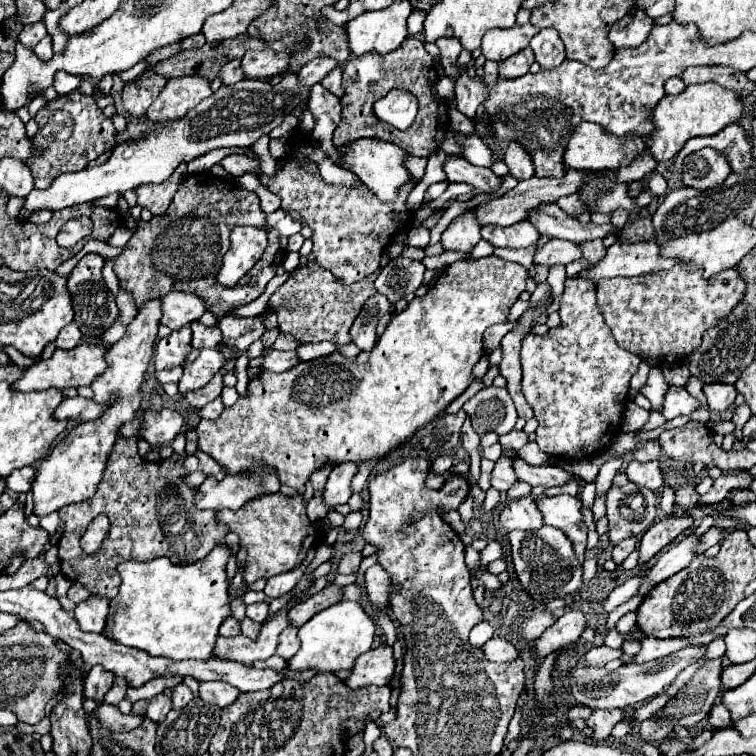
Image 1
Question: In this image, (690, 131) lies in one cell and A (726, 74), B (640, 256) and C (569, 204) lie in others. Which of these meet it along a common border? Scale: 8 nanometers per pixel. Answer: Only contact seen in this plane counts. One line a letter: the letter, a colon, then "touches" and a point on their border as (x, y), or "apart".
A: touches (719, 84)
B: apart
C: apart

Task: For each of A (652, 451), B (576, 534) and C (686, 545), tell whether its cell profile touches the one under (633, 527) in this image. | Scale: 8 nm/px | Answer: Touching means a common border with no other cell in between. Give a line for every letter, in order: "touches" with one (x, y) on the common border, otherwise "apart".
A: apart
B: apart
C: apart

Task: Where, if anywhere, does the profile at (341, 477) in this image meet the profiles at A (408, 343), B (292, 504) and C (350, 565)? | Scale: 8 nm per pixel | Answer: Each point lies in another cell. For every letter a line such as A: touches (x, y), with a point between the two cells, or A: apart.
A: touches (348, 461)
B: apart
C: apart

